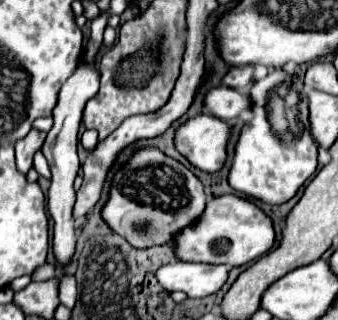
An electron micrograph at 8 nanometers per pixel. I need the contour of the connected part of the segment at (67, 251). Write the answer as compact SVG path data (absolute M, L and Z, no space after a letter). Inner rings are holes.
M85 58L79 60L77 70L73 72L73 76L67 78L67 82L63 84L61 92L59 92L59 102L57 108L53 110L53 128L47 134L47 140L43 144L43 154L51 166L51 188L49 188L49 196L47 196L47 208L55 220L55 232L53 232L53 254L57 258L57 264L61 268L61 272L71 264L73 254L75 254L75 246L77 246L77 220L73 216L73 208L75 208L75 176L81 168L79 158L77 158L77 132L79 132L79 124L81 124L81 114L83 108L87 104L89 98L93 98L99 90L99 70L97 70L97 62L89 62Z

